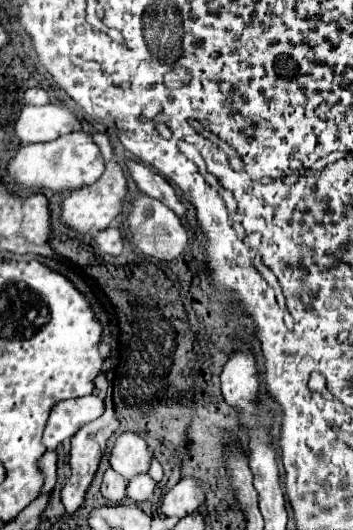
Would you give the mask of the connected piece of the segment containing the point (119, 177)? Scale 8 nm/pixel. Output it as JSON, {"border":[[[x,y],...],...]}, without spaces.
{"border":[[[92,134],[94,142],[98,144],[102,156],[104,156],[104,162],[106,162],[106,170],[104,170],[104,176],[90,184],[90,186],[84,186],[76,192],[72,192],[68,198],[64,198],[62,202],[62,212],[60,212],[60,224],[68,226],[70,230],[74,230],[76,234],[86,234],[86,232],[96,232],[96,230],[104,230],[106,226],[110,226],[114,222],[114,218],[122,212],[122,198],[126,196],[126,176],[122,172],[122,168],[116,164],[116,158],[114,158],[114,152],[110,148],[110,140],[106,134]]]}

